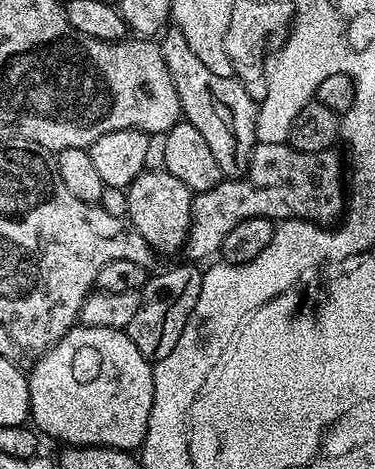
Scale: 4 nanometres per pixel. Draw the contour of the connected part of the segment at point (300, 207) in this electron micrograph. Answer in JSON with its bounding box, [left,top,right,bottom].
[184,143,346,262]

